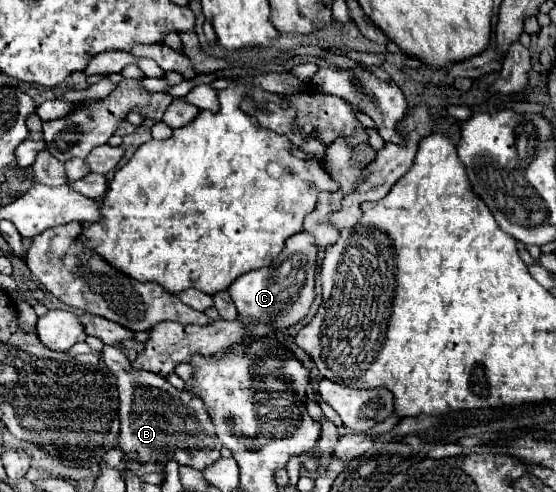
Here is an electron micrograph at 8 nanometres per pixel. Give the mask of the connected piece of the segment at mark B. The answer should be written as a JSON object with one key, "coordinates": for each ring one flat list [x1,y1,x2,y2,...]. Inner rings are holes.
{"coordinates":[[104,346,102,358,116,376,118,398,120,398,118,446,120,450,126,452,126,456,138,462,158,462,158,456,162,460,176,458,180,464,188,464,200,470,212,466,222,458,222,454,218,454,222,444,218,444,218,438,214,436,214,426,210,424,206,412,202,412,200,400,194,400,194,396,190,396,190,392,186,390,176,390,158,374,140,372,132,368,122,346],[166,452,176,452,176,454,166,454]]}

